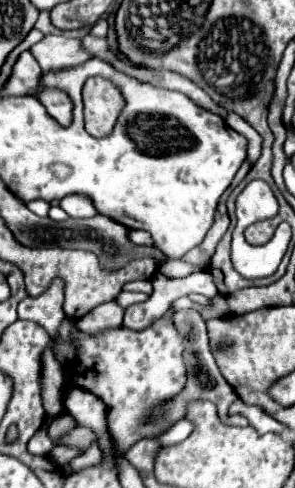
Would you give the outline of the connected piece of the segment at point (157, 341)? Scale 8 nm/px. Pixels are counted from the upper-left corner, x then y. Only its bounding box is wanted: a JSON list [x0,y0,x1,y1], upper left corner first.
[70,319,186,453]

